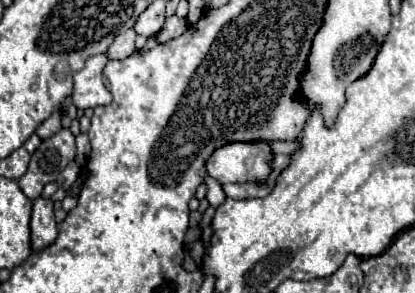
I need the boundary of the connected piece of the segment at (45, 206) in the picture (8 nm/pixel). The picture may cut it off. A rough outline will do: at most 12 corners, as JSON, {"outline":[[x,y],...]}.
{"outline":[[38,197],[32,207],[32,249],[56,235],[54,203]]}

